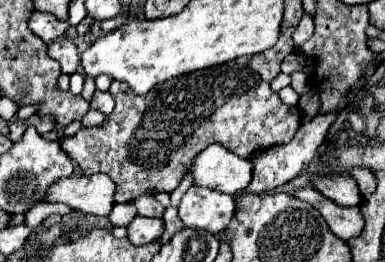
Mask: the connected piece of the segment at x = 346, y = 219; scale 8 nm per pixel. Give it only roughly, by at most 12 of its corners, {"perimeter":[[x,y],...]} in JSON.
{"perimeter":[[310,187],[294,197],[314,205],[336,237],[348,241],[364,229],[360,207],[322,197]]}

